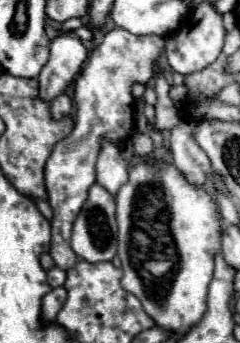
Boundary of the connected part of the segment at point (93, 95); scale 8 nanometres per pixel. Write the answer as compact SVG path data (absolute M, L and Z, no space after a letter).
M114 27L112 31L108 31L104 35L104 41L92 51L90 59L86 61L86 65L82 67L80 77L74 83L74 105L76 105L76 125L72 129L72 133L62 139L54 149L52 155L46 161L46 169L44 169L44 177L46 177L46 191L48 191L48 203L54 211L54 219L52 219L52 241L50 241L50 255L56 261L56 265L62 271L68 271L70 267L74 267L78 263L78 257L74 255L72 247L70 247L70 233L72 233L72 225L74 219L78 215L78 211L82 209L82 203L86 201L88 189L90 185L96 181L96 157L98 157L98 147L102 139L110 139L112 143L122 143L126 141L132 131L134 131L134 95L132 95L132 85L138 81L148 81L154 75L156 69L156 61L162 53L166 45L166 39L160 35L132 35L126 29Z

